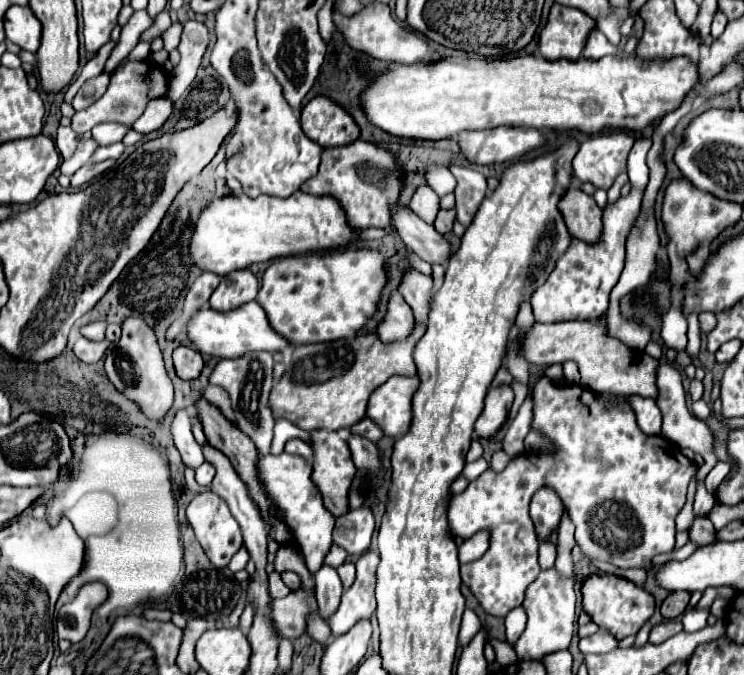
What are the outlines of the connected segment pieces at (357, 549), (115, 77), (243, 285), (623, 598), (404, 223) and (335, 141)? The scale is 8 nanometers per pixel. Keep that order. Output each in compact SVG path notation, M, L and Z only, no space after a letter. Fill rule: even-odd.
M367 507L345 513L345 517L337 517L333 529L333 541L343 547L351 555L361 555L371 545L371 535L375 529L373 513Z
M127 61L125 65L117 67L111 73L111 83L101 99L97 99L91 107L79 111L73 115L71 127L77 133L87 133L93 129L93 125L99 123L121 123L121 125L133 125L141 113L145 111L147 103L159 97L169 97L169 73L161 65L151 65L147 61Z
M233 271L221 277L219 287L213 291L209 299L211 309L237 309L237 305L245 305L257 297L259 285L251 271Z
M591 573L581 587L583 593L583 609L585 613L599 625L605 627L611 635L617 639L625 639L627 635L635 635L643 623L653 615L653 597L637 587L635 583L627 581L625 577L619 577L615 573Z
M403 203L389 205L391 225L397 229L399 237L407 247L411 247L423 261L445 265L451 257L451 243L441 237L433 225L425 223L417 213L413 213Z
M325 95L313 97L301 111L301 127L311 137L311 141L321 147L349 145L359 139L359 125L355 119L333 99Z

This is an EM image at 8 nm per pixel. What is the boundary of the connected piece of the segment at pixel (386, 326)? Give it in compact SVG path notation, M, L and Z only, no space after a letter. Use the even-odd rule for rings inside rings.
M391 291L387 299L387 313L379 321L379 337L383 341L399 341L413 329L413 311L399 291Z

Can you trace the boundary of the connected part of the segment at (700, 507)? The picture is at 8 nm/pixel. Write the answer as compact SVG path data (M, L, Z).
M704 480L697 482L693 510L697 517L708 516L715 505L716 499L705 488Z

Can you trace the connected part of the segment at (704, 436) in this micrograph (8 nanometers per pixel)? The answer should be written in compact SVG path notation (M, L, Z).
M661 363L657 367L657 399L655 401L663 413L663 437L677 443L679 447L691 447L695 453L699 453L705 459L705 465L699 469L699 475L697 475L697 479L703 479L707 475L707 471L711 471L719 461L715 455L715 431L705 421L691 415L691 411L687 409L687 403L685 403L681 373L667 363Z

